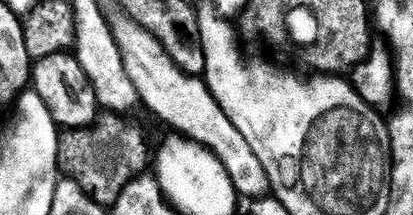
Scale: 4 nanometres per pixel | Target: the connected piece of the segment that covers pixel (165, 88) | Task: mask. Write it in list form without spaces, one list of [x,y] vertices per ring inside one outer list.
[[[111,33],[121,53],[124,69],[137,89],[143,106],[152,111],[162,122],[174,128],[181,136],[189,137],[206,146],[226,167],[237,194],[247,199],[259,199],[271,192],[269,177],[259,163],[241,132],[230,122],[207,87],[207,82],[186,72],[175,64],[160,41],[122,41],[122,33]]]

